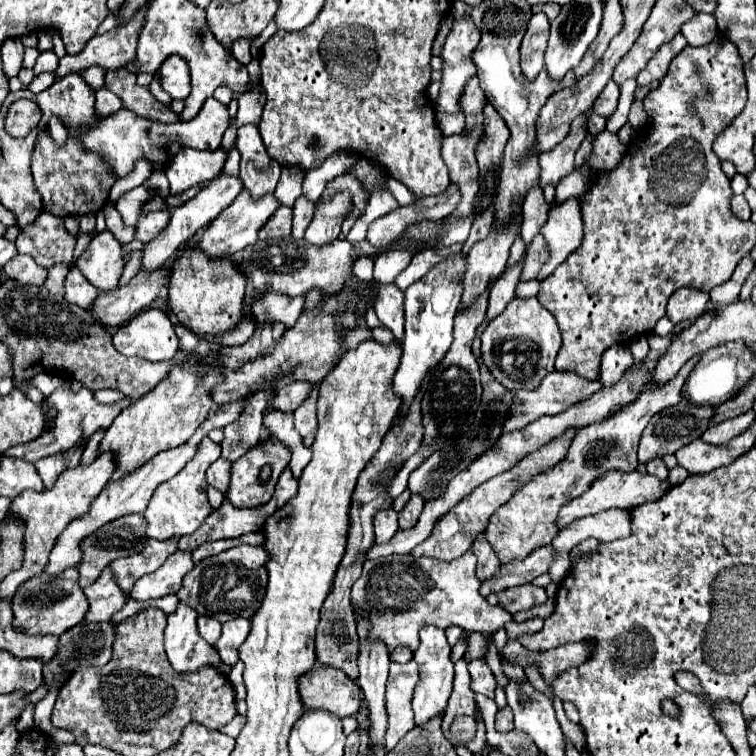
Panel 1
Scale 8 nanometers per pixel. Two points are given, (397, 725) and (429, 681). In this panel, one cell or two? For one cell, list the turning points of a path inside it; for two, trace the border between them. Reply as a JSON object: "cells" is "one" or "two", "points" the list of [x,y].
{"cells":"two","points":[[413,658],[419,669],[419,681],[414,689],[412,699],[415,726]]}

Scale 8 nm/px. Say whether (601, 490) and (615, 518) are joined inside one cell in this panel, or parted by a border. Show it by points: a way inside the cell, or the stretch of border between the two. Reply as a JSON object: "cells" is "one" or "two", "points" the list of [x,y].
{"cells":"two","points":[[559,529],[563,529],[576,519],[595,515],[600,511],[608,509],[618,508],[630,512]]}

